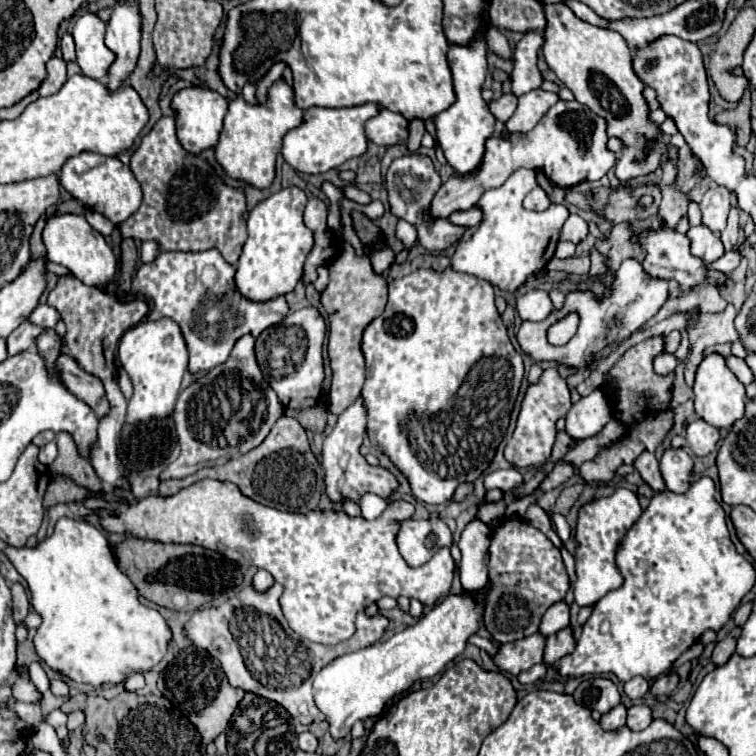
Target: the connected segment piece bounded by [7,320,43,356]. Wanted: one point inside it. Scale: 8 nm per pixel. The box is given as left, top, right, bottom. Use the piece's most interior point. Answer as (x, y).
(22, 338)

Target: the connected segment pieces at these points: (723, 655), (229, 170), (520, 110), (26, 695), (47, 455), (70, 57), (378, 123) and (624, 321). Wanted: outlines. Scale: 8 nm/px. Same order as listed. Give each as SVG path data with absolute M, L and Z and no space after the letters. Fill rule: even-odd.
M731 630L721 642L717 642L715 644L715 650L713 650L713 662L717 664L717 666L721 666L721 664L725 664L727 660L729 660L729 656L735 652L735 632L737 630Z
M277 80L269 94L267 104L251 106L241 96L237 96L229 104L229 112L223 120L223 130L219 134L219 142L215 146L215 160L225 170L229 178L247 182L259 190L271 186L275 178L275 158L281 152L283 136L297 128L303 120L303 112L295 108L293 102L293 88L289 88L283 80Z
M541 88L521 96L515 114L505 124L507 132L515 134L515 132L529 132L529 130L533 130L535 124L541 120L541 116L553 104L557 104L557 100L559 100L559 96L555 92L545 92Z
M27 676L15 678L13 696L15 696L15 700L23 700L23 702L39 702L39 698L41 698L41 694L35 690L35 686L29 682Z
M55 442L45 444L45 446L41 448L41 452L39 452L39 462L45 464L45 466L51 466L51 462L53 462L55 458L57 458L57 446L55 446Z
M65 34L61 38L61 52L63 52L63 60L65 62L75 62L75 44L73 44L73 36Z
M383 108L375 118L365 124L365 134L371 142L379 146L395 146L407 140L409 124L401 114Z
M625 260L615 274L615 280L609 286L609 294L597 298L589 290L571 290L565 294L565 304L561 310L553 310L543 322L523 322L517 332L517 342L521 350L531 356L535 362L555 362L567 368L585 370L591 368L595 354L611 344L621 344L635 330L639 330L645 322L649 322L657 310L667 300L667 280L657 280L645 274L641 262ZM567 312L577 312L581 322L577 334L565 346L551 346L547 342L547 328L551 322L557 322L557 316L565 316Z

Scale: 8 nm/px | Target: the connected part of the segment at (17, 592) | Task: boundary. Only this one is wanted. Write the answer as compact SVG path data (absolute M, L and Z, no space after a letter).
M9 584L13 594L13 618L15 622L23 622L29 612L29 600L25 594L25 588L21 584Z

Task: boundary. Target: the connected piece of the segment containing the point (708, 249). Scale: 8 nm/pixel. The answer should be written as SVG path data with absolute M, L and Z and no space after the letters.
M695 226L695 228L689 228L687 232L687 238L691 240L691 254L701 258L705 264L717 260L723 256L723 244L721 244L721 238L717 234L713 234L707 226Z

